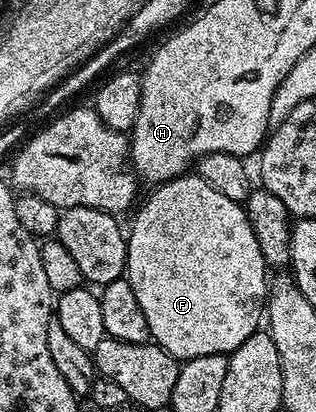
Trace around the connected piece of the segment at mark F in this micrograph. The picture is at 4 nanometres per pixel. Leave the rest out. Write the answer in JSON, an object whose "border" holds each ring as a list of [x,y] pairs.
{"border":[[[186,172],[180,178],[173,178],[170,182],[160,183],[157,190],[145,203],[142,201],[136,207],[137,215],[133,218],[133,227],[128,227],[127,260],[125,261],[125,274],[128,277],[131,288],[135,288],[135,297],[143,307],[143,316],[147,316],[147,328],[149,337],[156,345],[161,346],[171,357],[184,360],[195,356],[211,356],[212,354],[232,354],[247,336],[258,333],[260,324],[263,322],[263,307],[267,302],[267,267],[263,252],[259,252],[259,240],[255,240],[255,232],[249,223],[249,217],[245,215],[242,203],[235,200],[227,200],[227,196],[215,192],[207,180],[200,178],[196,172]]]}

